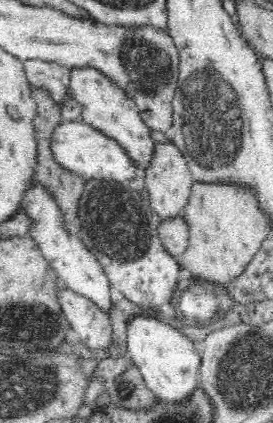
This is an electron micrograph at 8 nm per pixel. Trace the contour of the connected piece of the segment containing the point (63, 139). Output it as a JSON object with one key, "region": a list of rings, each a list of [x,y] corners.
{"region":[[[83,119],[77,122],[64,122],[58,131],[55,131],[53,149],[57,161],[74,173],[81,175],[83,180],[95,178],[129,183],[141,169],[139,163],[127,153],[119,141],[96,130]]]}

